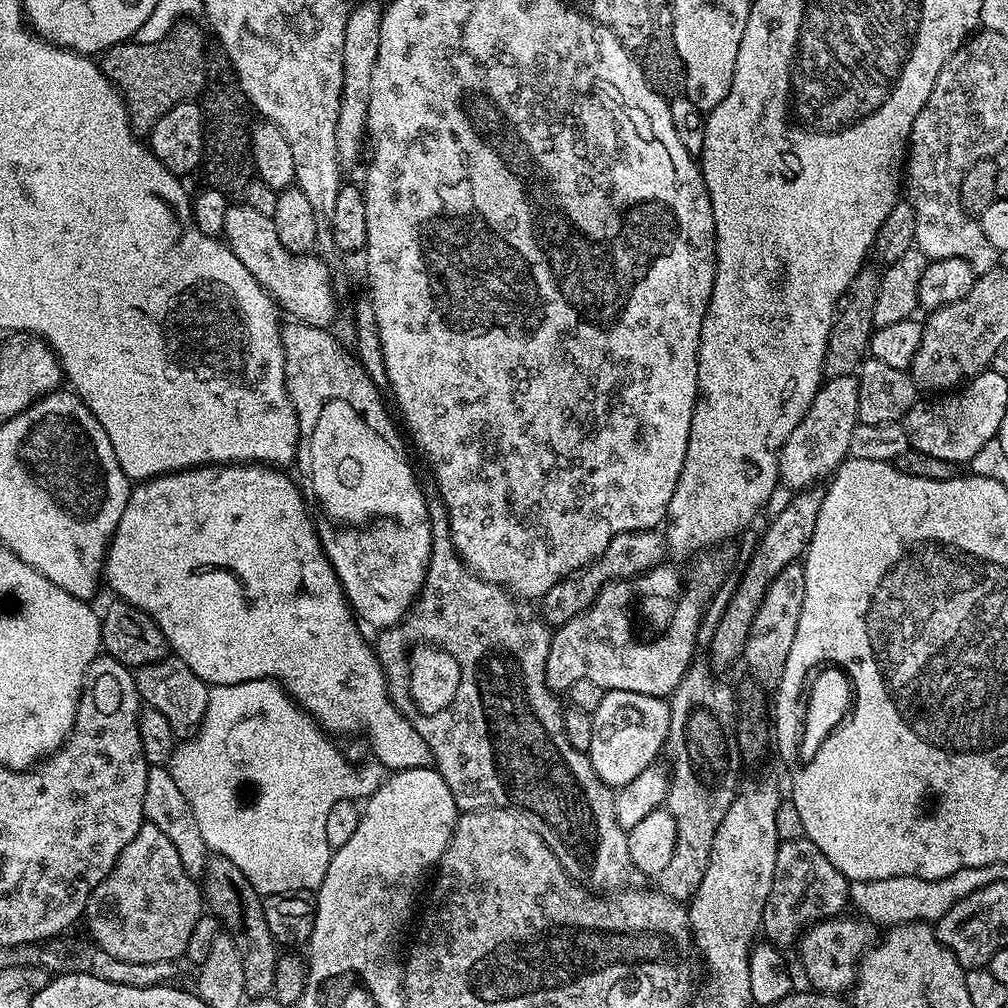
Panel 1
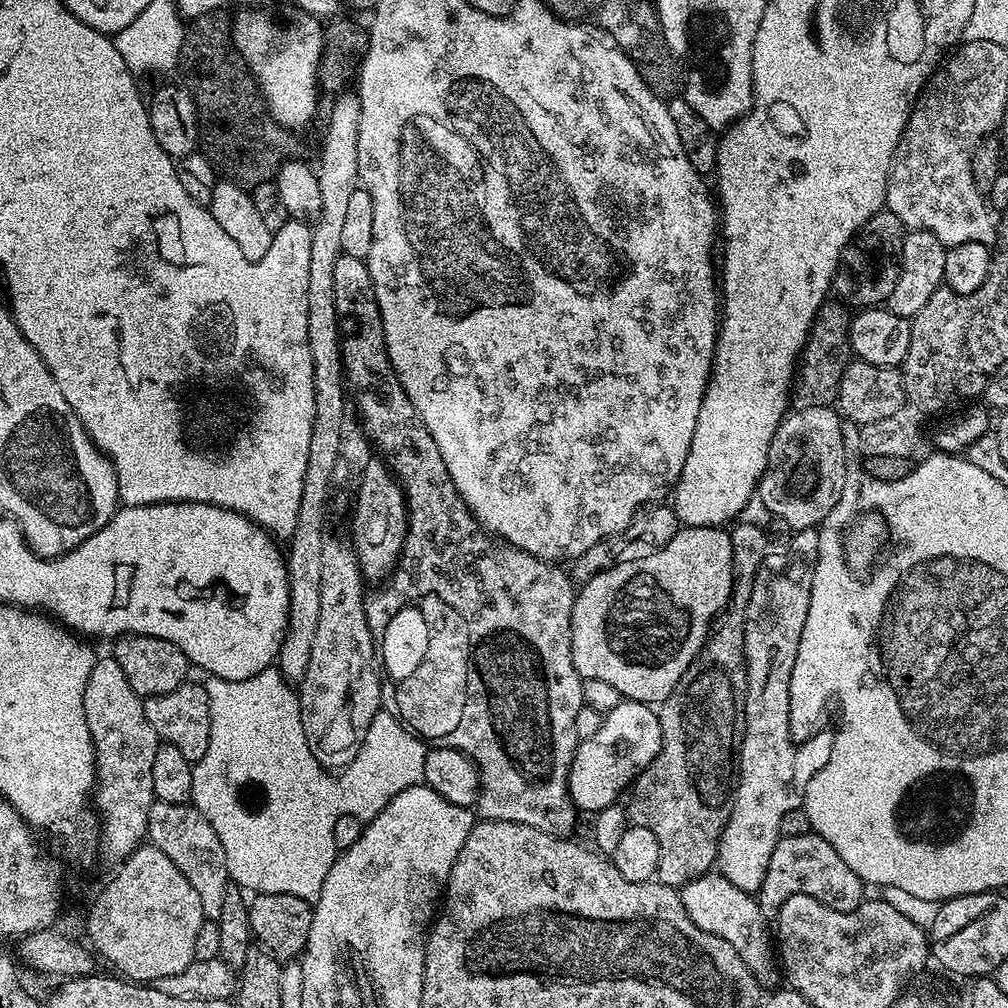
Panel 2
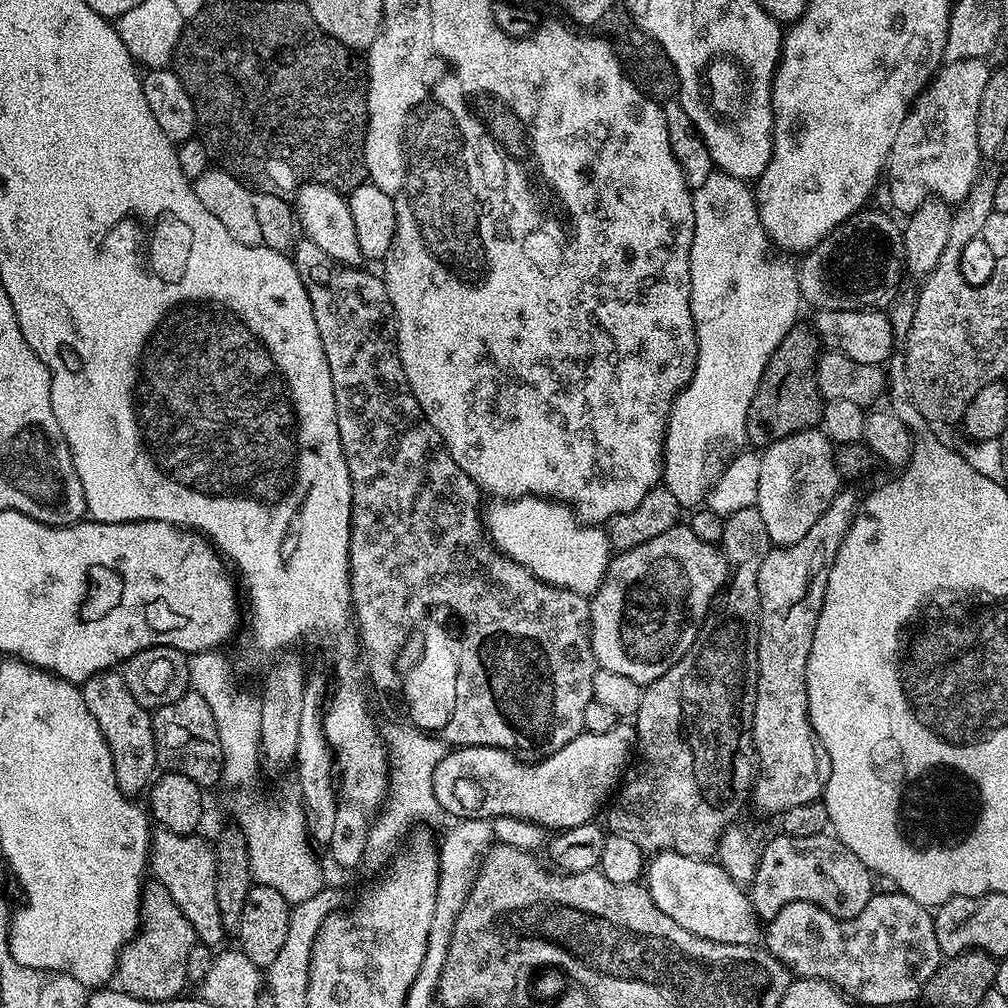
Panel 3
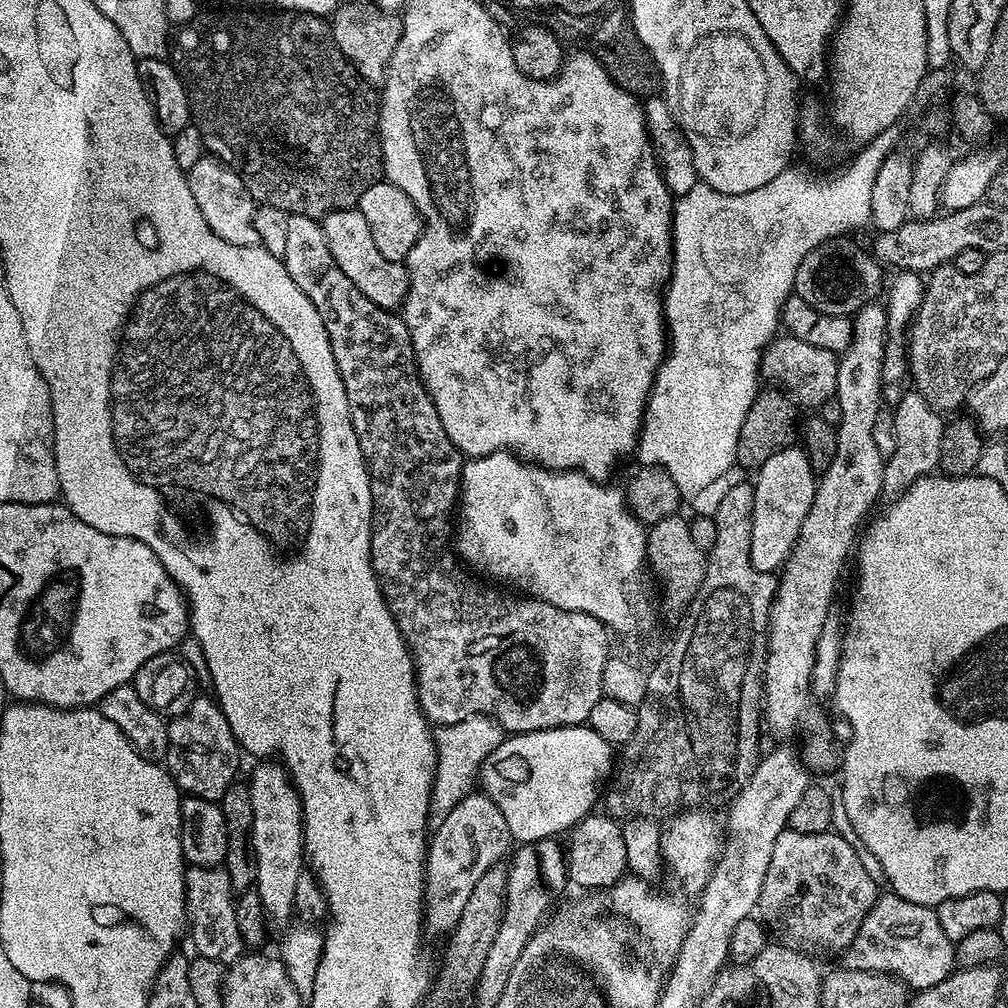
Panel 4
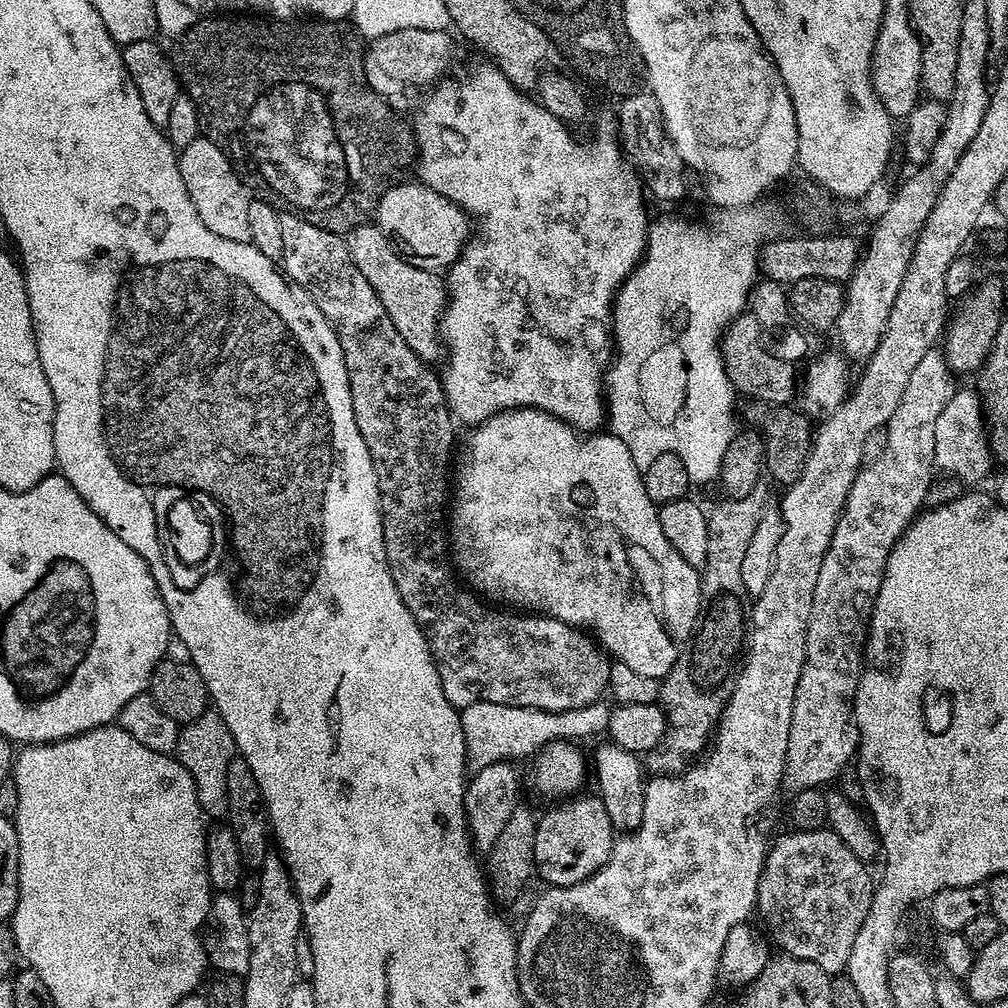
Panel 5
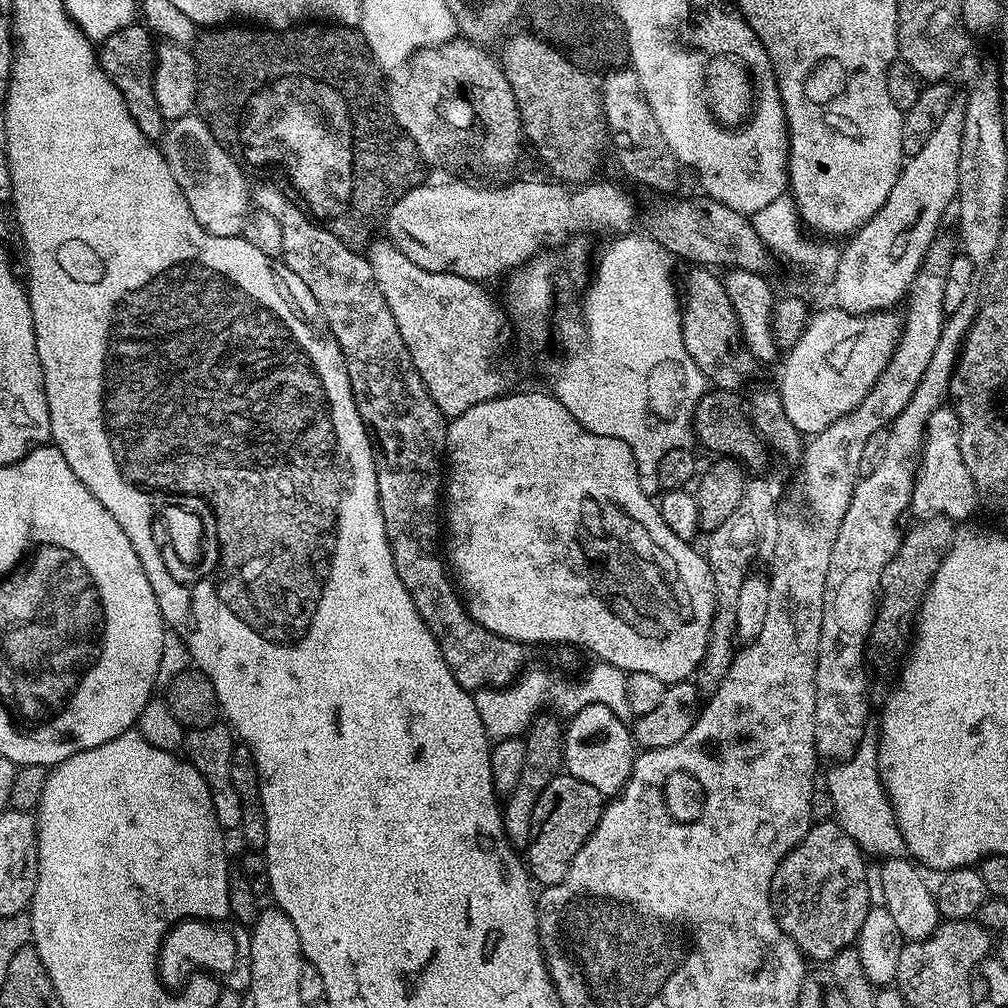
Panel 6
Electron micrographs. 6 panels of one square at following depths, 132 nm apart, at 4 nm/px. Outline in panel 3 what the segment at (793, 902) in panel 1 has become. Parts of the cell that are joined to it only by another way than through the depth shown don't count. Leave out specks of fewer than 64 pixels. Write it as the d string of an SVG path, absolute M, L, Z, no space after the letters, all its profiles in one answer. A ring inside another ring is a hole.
M783 834L761 847L756 861L756 873L750 885L752 908L761 921L775 918L787 903L808 902L839 919L854 918L871 900L874 873L867 868L835 835L825 834L810 838L790 838Z

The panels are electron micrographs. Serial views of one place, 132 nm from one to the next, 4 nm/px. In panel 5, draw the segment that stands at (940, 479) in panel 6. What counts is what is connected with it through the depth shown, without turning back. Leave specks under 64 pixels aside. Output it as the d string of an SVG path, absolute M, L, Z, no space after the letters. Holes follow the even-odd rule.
M953 391L950 402L946 402L942 414L938 414L938 422L934 422L934 450L936 468L941 473L956 476L959 480L965 482L980 480L993 471L994 457L988 443L986 420L982 415L982 401L975 391Z

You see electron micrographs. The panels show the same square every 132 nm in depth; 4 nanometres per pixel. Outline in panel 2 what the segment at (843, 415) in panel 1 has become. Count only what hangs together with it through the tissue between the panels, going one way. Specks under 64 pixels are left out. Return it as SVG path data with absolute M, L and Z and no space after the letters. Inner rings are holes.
M832 406L796 408L781 420L768 447L768 465L764 477L760 479L758 500L764 503L766 511L773 512L782 523L789 524L789 529L816 528L826 514L834 510L834 502L838 502L846 478L842 430L842 417Z

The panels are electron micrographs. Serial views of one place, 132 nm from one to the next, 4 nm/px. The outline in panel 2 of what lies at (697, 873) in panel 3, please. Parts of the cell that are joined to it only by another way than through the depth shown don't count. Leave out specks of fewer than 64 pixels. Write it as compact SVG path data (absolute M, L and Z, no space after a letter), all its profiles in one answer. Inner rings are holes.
M709 874L699 876L697 880L691 880L679 889L679 894L686 914L690 914L690 922L730 942L730 946L734 946L742 962L746 962L746 966L761 986L781 983L782 976L778 971L777 961L774 959L774 944L771 939L768 941L770 924L763 910L760 909L759 899L753 893L738 890L738 886L734 886L734 882L730 882L725 876Z

